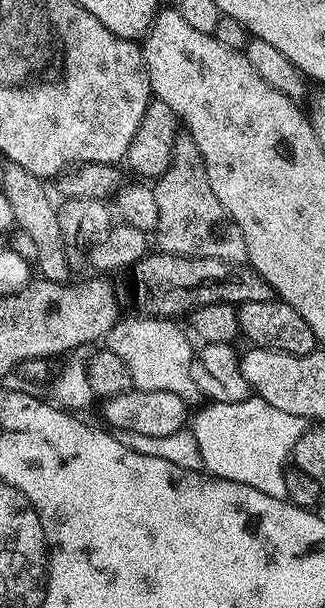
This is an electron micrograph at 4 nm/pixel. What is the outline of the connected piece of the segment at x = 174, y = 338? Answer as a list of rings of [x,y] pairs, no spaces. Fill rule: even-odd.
[[[163,317],[126,318],[109,327],[104,339],[107,351],[117,354],[129,367],[132,385],[142,390],[169,390],[182,394],[189,389],[189,362],[194,355],[193,345],[175,325]],[[186,389],[186,390],[185,390]]]

